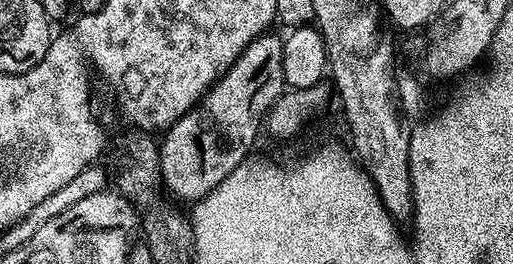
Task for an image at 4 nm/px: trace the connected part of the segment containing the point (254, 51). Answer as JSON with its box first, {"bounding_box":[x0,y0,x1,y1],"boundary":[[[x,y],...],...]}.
{"bounding_box":[158,33,286,205],"boundary":[[[265,33],[263,35],[258,36],[254,41],[250,43],[244,50],[242,54],[234,61],[234,65],[230,65],[230,69],[226,72],[226,74],[218,80],[210,90],[204,92],[202,98],[200,98],[200,102],[196,104],[192,110],[187,111],[183,117],[177,123],[173,123],[171,127],[167,128],[163,132],[162,142],[158,147],[158,166],[160,169],[160,174],[162,176],[162,187],[169,191],[170,194],[173,195],[176,199],[185,199],[188,202],[188,205],[195,204],[197,199],[201,199],[202,197],[206,197],[213,191],[216,186],[222,181],[226,181],[226,177],[230,177],[230,173],[233,169],[238,166],[243,159],[249,158],[252,146],[256,143],[256,138],[259,137],[260,131],[262,135],[262,128],[265,126],[268,113],[272,110],[272,107],[275,103],[278,102],[281,95],[284,94],[286,90],[286,84],[284,82],[284,73],[282,71],[282,55],[284,53],[284,41],[283,38],[278,34],[272,35],[273,33]]]}

